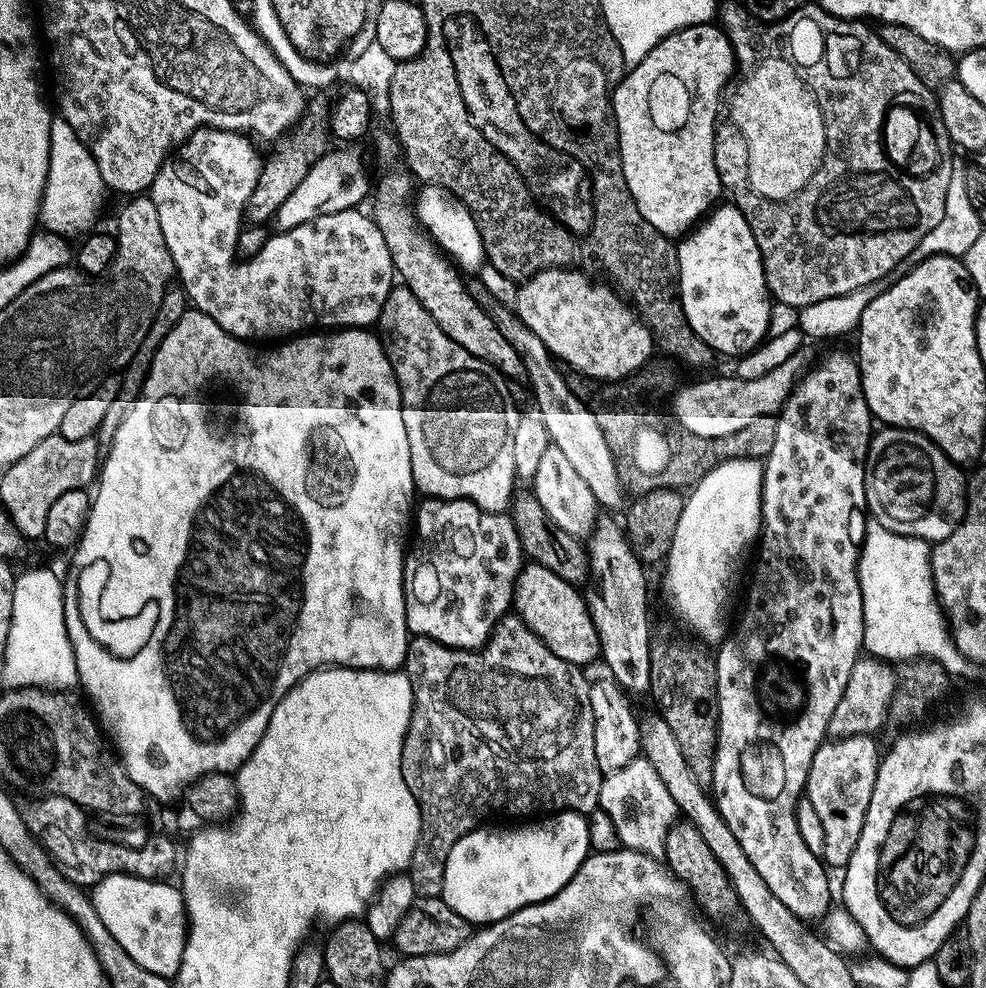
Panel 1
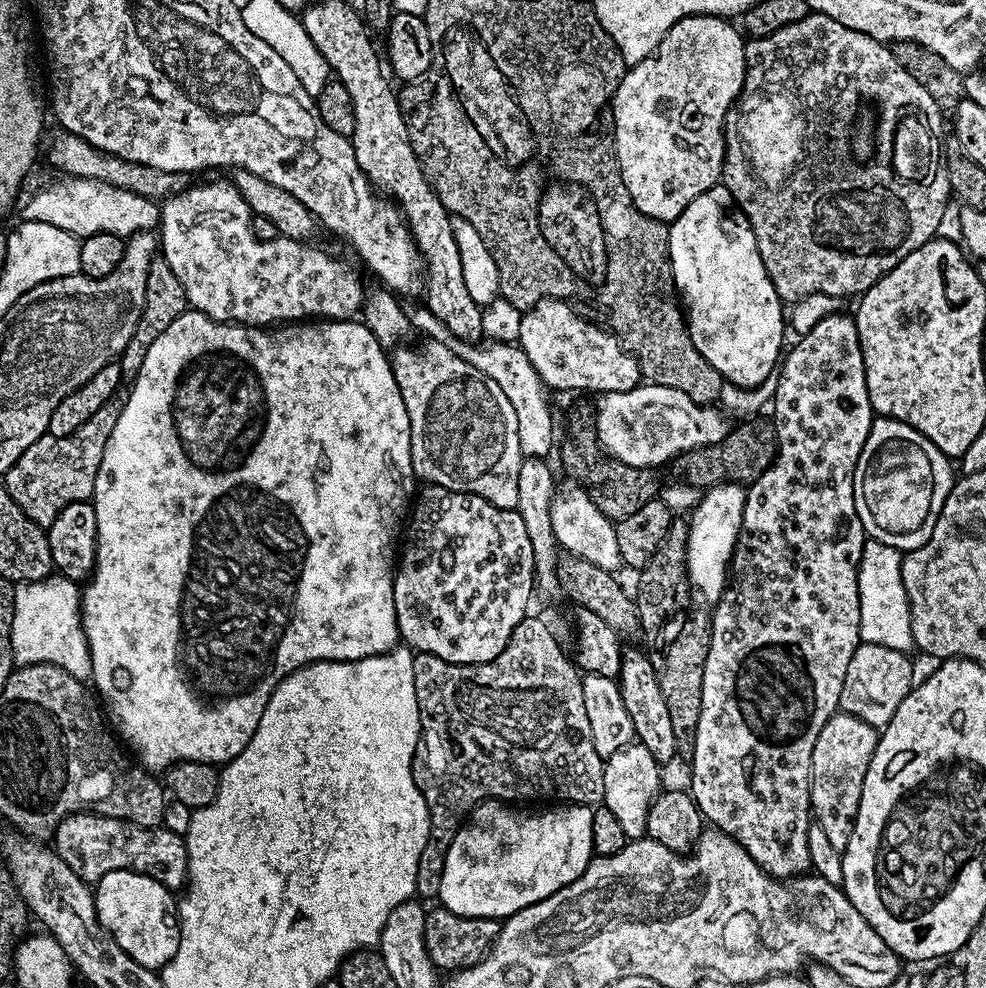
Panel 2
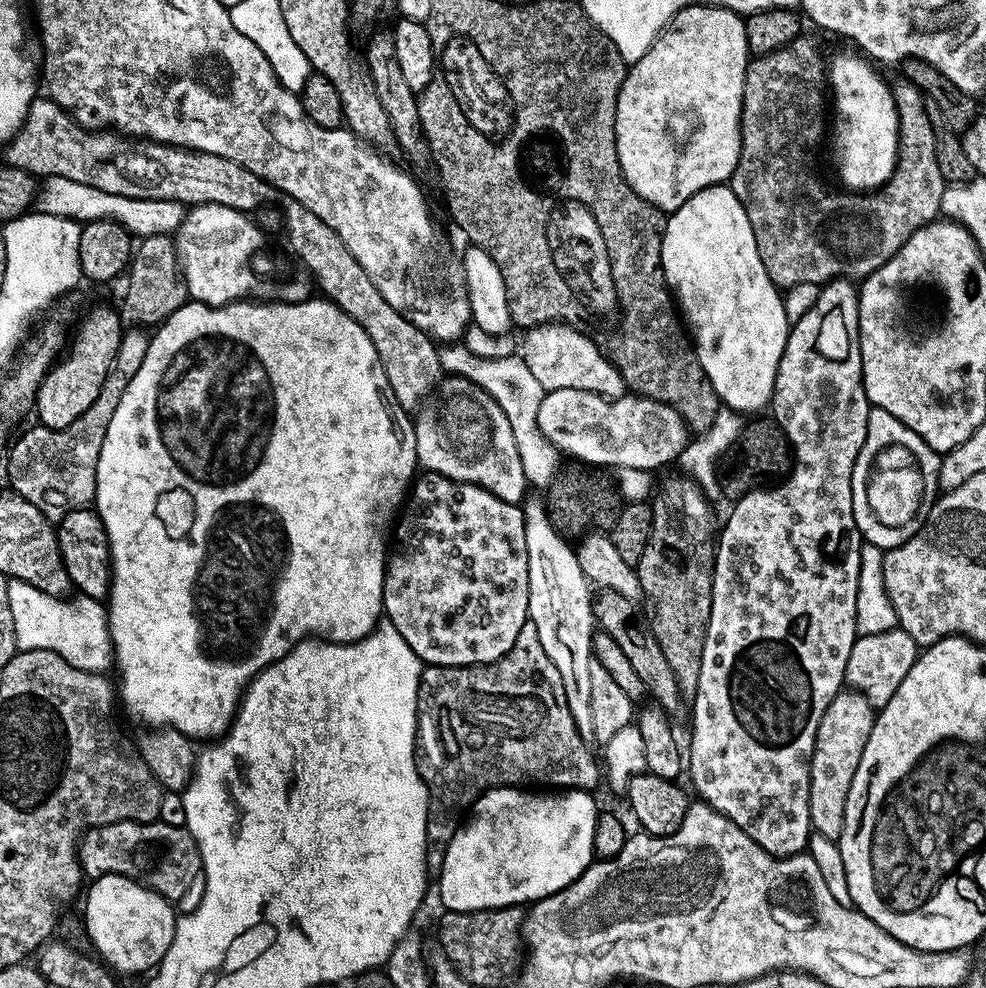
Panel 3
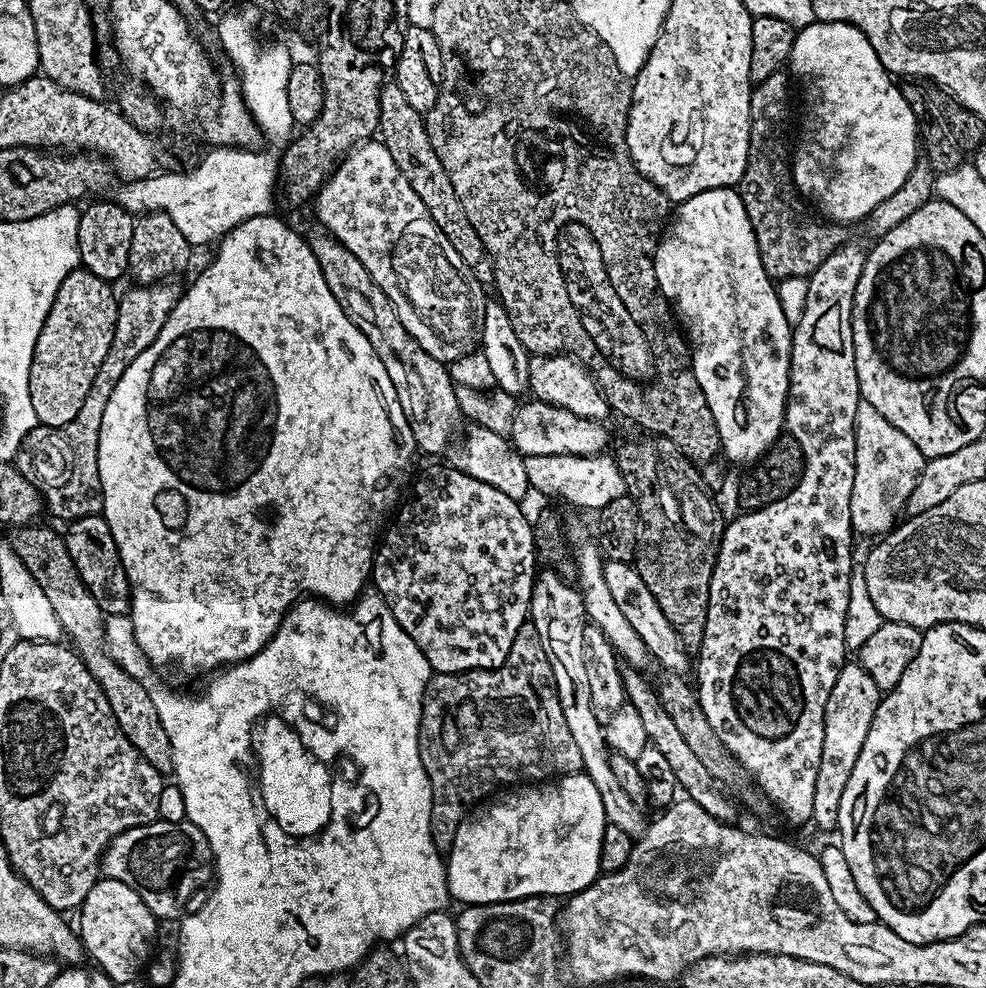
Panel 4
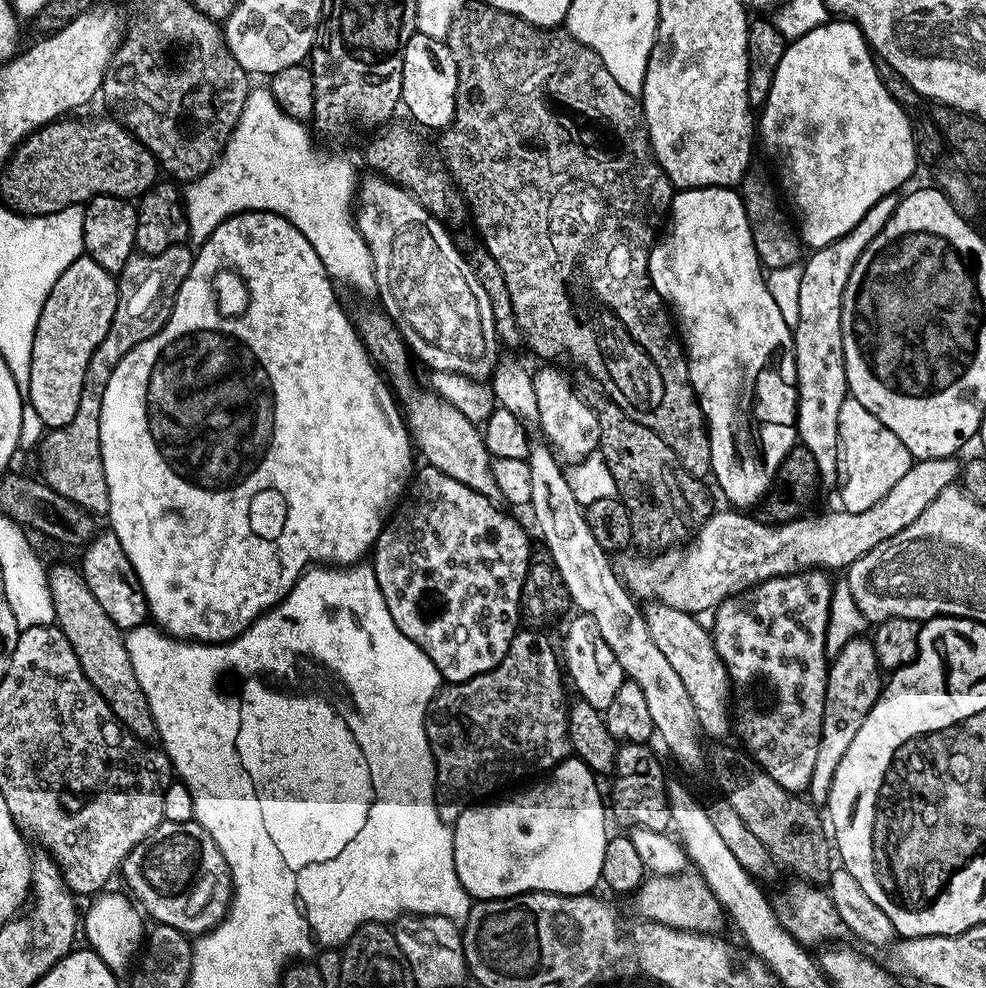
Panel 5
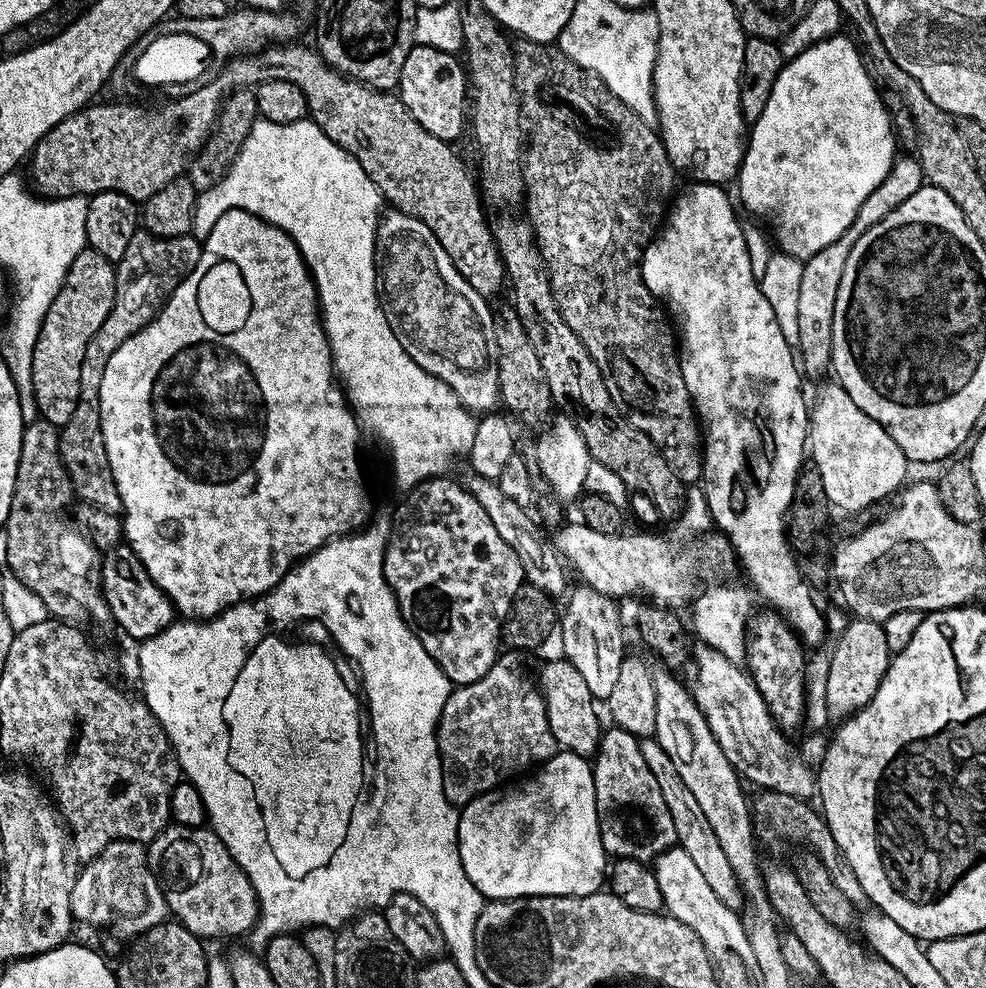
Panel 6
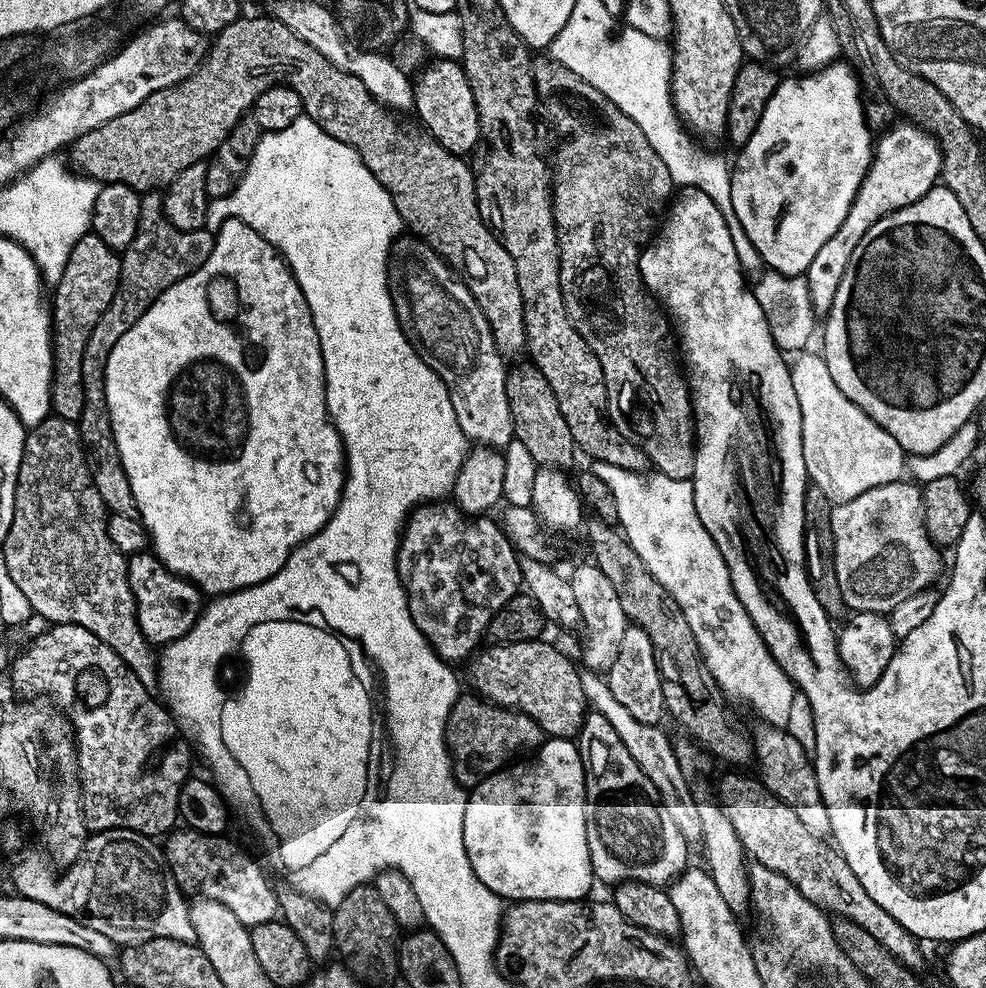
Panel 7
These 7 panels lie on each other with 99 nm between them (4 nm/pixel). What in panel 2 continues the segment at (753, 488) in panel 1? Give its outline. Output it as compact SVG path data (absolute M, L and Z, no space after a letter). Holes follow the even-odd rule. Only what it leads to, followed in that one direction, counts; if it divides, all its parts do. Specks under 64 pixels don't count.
M722 483L707 489L700 504L691 509L692 520L688 524L688 583L705 605L715 606L718 603L724 593L724 585L730 579L732 555L742 526L745 495L741 485Z

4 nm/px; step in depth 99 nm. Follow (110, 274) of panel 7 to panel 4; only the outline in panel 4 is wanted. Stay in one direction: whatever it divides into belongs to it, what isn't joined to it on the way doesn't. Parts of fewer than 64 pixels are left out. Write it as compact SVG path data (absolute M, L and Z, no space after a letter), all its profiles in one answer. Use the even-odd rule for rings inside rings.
M83 266L74 269L62 286L58 286L58 294L38 334L30 366L30 402L34 406L37 425L61 428L74 418L74 414L78 414L78 410L82 410L82 402L86 402L86 394L90 394L90 382L94 382L94 374L98 374L98 366L102 366L102 358L106 358L106 350L110 350L110 342L114 342L118 296L112 293L112 288L109 281L90 274Z

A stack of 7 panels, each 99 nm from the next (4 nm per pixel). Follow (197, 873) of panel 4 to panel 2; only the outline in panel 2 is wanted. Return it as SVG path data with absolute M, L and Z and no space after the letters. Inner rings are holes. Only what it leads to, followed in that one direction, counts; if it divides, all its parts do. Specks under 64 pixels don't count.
M76 812L61 820L56 828L54 851L89 886L95 885L111 871L126 870L148 875L171 890L183 889L188 884L188 845L185 837L163 826L144 828L128 820L97 816L94 812Z

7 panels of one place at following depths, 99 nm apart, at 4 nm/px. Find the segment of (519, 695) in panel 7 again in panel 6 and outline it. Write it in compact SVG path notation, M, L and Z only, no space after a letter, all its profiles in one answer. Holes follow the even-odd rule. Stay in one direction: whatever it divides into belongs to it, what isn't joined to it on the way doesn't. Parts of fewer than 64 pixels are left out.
M563 658L548 660L540 668L538 687L546 702L546 718L550 722L550 734L554 734L557 745L566 752L589 758L595 757L602 727L600 728L600 716L596 713L597 701L590 694L590 686L586 686L582 674L574 670L569 660Z

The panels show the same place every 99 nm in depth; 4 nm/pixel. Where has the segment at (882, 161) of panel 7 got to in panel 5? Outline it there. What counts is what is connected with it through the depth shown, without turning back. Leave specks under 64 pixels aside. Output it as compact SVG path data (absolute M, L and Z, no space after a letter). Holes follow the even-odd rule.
M893 194L874 202L862 222L854 226L842 238L826 246L815 249L812 257L802 264L802 287L798 297L798 326L794 329L796 341L796 434L799 443L818 462L820 479L825 485L835 485L838 480L840 455L840 435L838 434L838 414L842 414L842 402L849 399L846 382L846 362L842 346L842 294L846 282L850 282L850 270L854 262L862 258L862 250L890 222L890 218L900 205L901 197Z

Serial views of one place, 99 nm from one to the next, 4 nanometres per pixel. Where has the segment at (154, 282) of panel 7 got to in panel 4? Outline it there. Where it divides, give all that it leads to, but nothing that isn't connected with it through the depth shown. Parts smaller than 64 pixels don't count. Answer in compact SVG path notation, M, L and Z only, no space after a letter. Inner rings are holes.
M171 279L132 286L125 296L119 297L114 342L110 342L110 350L106 350L106 358L102 358L102 366L98 366L98 374L94 374L94 382L90 382L90 394L86 394L82 410L78 410L78 414L74 414L66 426L37 426L26 434L20 447L18 467L25 478L35 484L49 509L62 507L68 496L74 495L79 488L88 488L91 484L93 487L98 462L98 438L102 430L102 414L106 414L106 402L110 394L114 394L118 378L126 374L126 366L130 366L130 362L134 362L134 358L138 358L138 354L142 354L142 350L146 350L146 346L158 338L162 326L166 326L166 318L170 318L182 295L181 285L176 283L175 279Z

